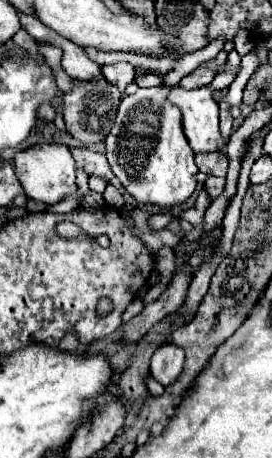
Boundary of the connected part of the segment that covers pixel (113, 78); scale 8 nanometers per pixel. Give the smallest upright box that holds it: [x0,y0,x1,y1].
[102,62,134,92]

